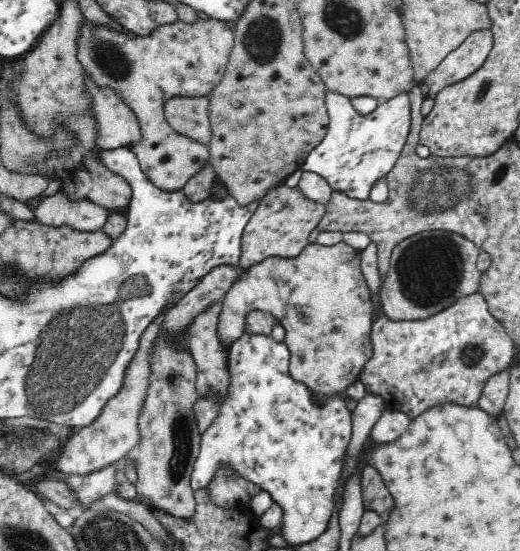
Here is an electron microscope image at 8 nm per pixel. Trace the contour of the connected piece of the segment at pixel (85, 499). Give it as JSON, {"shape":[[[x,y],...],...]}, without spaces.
{"shape":[[[125,459],[113,462],[112,465],[96,470],[75,481],[75,496],[83,511],[90,509],[93,503],[102,499],[104,495],[115,491],[116,483],[114,479],[115,471],[120,469],[124,471]]]}

